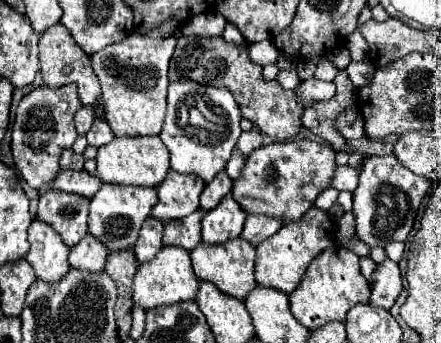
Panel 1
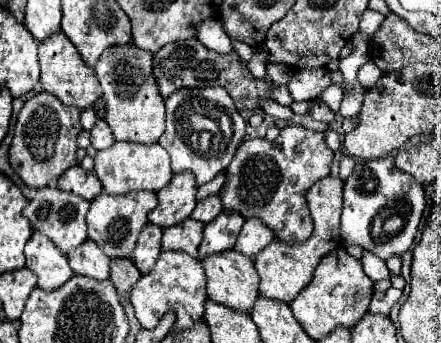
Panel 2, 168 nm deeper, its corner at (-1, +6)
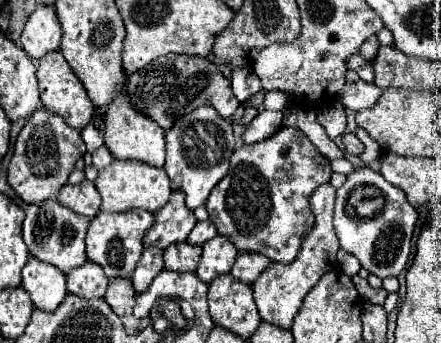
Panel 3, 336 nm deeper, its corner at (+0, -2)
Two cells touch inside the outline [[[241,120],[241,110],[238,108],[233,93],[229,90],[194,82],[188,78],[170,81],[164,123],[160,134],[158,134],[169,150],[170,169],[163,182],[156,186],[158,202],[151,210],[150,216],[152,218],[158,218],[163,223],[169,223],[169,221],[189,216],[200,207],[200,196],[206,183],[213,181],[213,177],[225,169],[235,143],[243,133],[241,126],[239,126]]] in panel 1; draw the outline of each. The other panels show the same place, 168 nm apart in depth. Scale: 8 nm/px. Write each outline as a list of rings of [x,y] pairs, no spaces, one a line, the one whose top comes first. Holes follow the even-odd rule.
[[[188,78],[170,81],[164,123],[160,134],[158,134],[169,150],[170,169],[179,174],[195,174],[206,183],[213,181],[213,177],[216,177],[217,173],[227,166],[235,143],[243,133],[239,126],[241,120],[241,110],[238,108],[233,93],[229,90],[194,82]]]
[[[169,169],[163,182],[156,186],[158,202],[150,216],[163,223],[185,218],[200,207],[200,196],[206,182],[195,174],[179,174]]]

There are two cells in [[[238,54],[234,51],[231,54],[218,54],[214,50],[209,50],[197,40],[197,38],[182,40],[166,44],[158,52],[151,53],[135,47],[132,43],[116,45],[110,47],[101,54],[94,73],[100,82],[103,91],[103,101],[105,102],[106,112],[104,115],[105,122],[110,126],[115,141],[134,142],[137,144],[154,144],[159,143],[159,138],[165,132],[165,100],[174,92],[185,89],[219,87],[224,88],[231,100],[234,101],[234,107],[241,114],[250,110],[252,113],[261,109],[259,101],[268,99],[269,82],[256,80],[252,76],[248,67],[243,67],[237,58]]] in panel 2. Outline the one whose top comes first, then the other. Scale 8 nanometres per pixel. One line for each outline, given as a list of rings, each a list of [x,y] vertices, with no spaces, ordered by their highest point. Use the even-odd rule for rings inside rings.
[[[197,38],[182,40],[166,44],[158,52],[153,53],[152,72],[155,83],[158,87],[159,96],[165,101],[174,92],[185,89],[219,87],[224,88],[231,100],[234,101],[234,107],[241,114],[250,110],[252,113],[261,109],[259,101],[268,99],[269,82],[256,80],[252,76],[248,67],[243,67],[237,58],[238,54],[234,51],[231,54],[218,54],[214,50],[209,50],[197,40]]]
[[[130,43],[106,49],[93,69],[106,104],[104,119],[115,141],[150,145],[159,143],[159,138],[165,132],[165,101],[159,96],[151,61],[153,53]]]

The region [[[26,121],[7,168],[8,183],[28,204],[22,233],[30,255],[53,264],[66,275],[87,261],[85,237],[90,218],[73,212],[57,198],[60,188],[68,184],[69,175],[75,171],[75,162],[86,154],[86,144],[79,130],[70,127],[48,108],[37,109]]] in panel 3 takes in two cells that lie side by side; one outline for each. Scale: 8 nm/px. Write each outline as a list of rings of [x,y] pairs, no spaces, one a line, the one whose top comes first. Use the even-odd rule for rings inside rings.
[[[48,108],[37,109],[26,121],[17,136],[7,168],[8,183],[27,204],[57,199],[60,188],[68,184],[69,175],[76,169],[75,162],[86,154],[86,144],[79,130],[70,127],[62,117]]]
[[[57,199],[28,204],[24,212],[22,233],[31,256],[53,264],[65,275],[87,261],[85,237],[90,218],[73,212]]]

